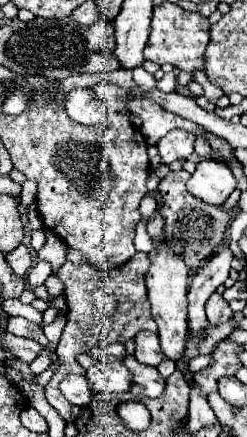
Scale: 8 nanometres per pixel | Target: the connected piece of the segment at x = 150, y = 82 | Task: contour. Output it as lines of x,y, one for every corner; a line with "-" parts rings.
141,66
133,68
133,70
131,70
131,74
133,74
133,80
135,80
137,84
141,84
145,90
149,90
149,88
153,88
153,86
155,86
155,78
153,78
149,72
145,72

